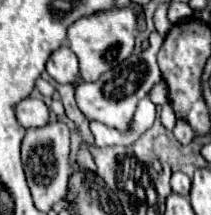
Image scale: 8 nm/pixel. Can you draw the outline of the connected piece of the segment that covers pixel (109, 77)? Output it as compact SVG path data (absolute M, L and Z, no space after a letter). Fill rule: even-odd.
M152 32L150 46L142 54L126 58L114 70L104 72L96 82L84 82L84 80L78 82L76 84L76 102L78 102L78 108L82 110L82 114L88 120L100 120L106 126L112 126L120 132L126 130L128 122L134 116L138 102L148 94L148 90L154 84L158 84L162 80L162 74L160 74L158 64L156 64L156 54L158 54L162 42L164 42L164 38L158 32Z

